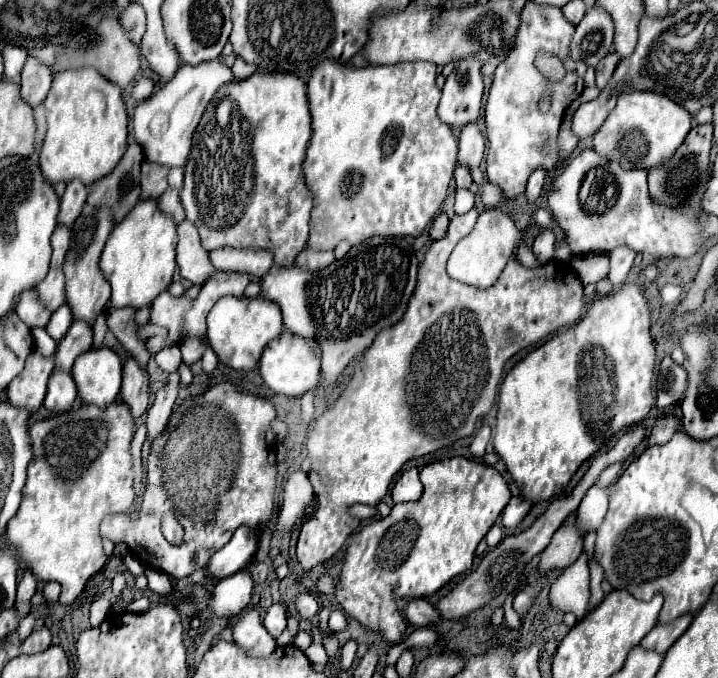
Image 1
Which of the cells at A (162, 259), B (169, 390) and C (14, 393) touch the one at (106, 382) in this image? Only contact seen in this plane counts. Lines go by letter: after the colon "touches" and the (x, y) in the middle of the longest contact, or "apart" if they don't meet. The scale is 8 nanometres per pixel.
A: apart
B: apart
C: apart

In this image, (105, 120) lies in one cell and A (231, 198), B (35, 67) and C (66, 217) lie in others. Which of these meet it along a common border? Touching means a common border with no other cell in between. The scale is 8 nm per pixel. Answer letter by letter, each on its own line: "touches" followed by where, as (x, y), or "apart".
A: apart
B: touches (49, 88)
C: touches (80, 180)

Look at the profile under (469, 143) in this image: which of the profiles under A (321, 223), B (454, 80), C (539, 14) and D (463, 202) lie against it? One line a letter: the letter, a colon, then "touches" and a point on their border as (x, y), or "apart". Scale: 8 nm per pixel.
A: touches (458, 148)
B: touches (466, 125)
C: touches (486, 147)
D: apart

